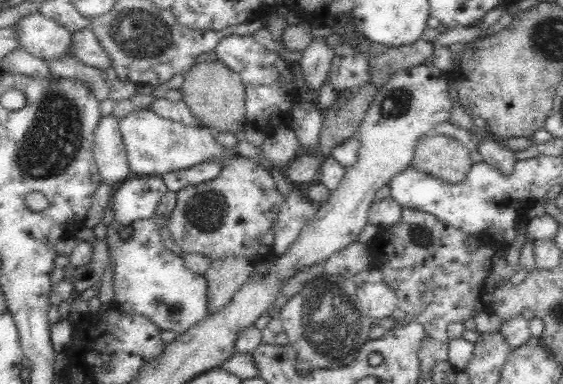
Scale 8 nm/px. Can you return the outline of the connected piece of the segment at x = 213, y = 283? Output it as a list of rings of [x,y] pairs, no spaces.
[[[228,256],[212,261],[205,273],[208,315],[224,310],[232,296],[254,275],[255,263],[242,256]]]

